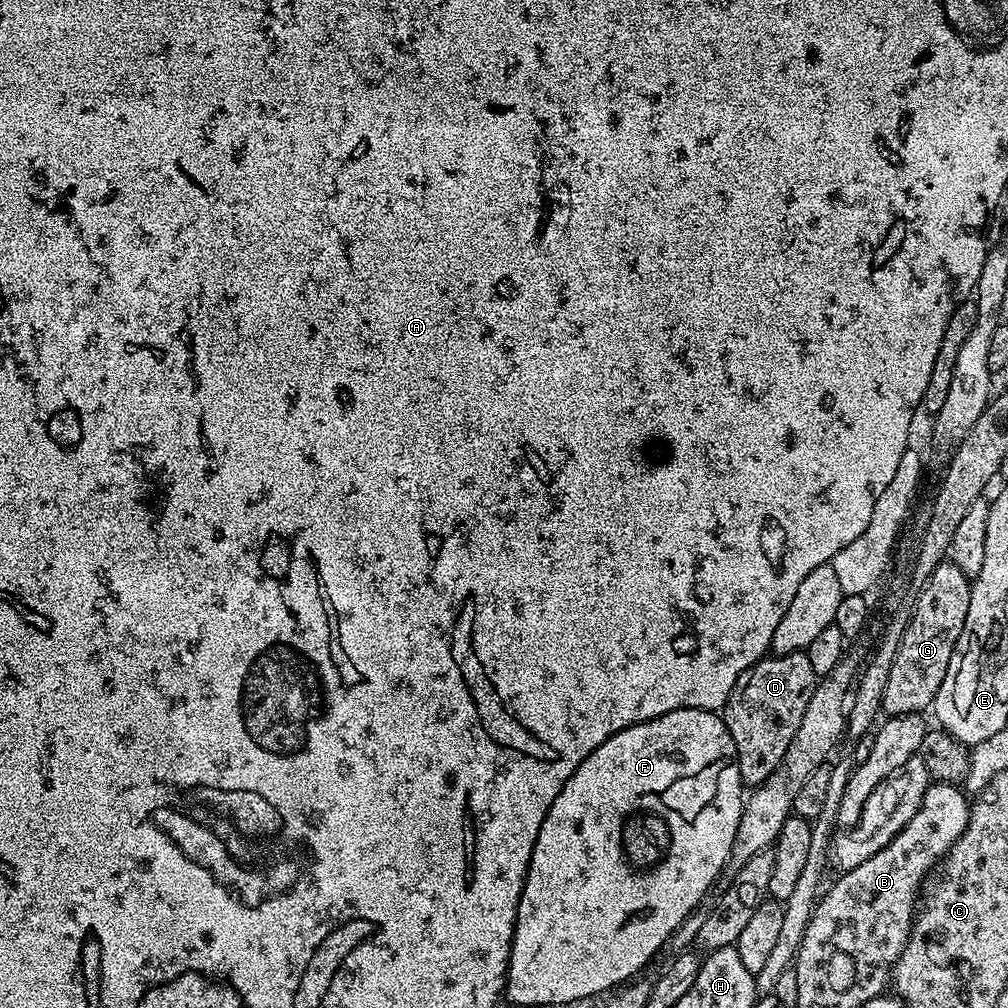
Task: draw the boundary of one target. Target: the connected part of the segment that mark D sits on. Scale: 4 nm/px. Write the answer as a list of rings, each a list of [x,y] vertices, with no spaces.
[[[807,651],[791,652],[785,656],[769,654],[744,671],[743,679],[724,704],[722,715],[725,726],[730,730],[730,738],[734,738],[736,765],[745,785],[766,782],[766,778],[770,778],[770,774],[774,774],[776,767],[784,761],[790,742],[794,742],[794,734],[798,734],[802,726],[802,714],[806,714],[806,705],[810,703],[817,683],[818,678],[814,674],[814,666],[810,666]]]

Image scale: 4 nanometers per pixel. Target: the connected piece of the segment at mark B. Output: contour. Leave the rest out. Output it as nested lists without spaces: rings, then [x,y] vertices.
[[[929,783],[920,809],[916,811],[914,818],[910,818],[910,822],[906,822],[906,826],[902,826],[902,830],[890,843],[882,850],[878,850],[874,858],[866,858],[862,866],[854,866],[854,870],[835,877],[837,880],[833,882],[832,889],[819,897],[810,922],[806,926],[806,934],[802,942],[796,945],[794,971],[798,978],[798,994],[820,994],[820,990],[826,988],[822,984],[828,984],[826,980],[822,980],[822,974],[842,976],[842,980],[848,982],[846,994],[862,994],[866,1002],[881,995],[889,987],[892,969],[896,967],[898,958],[912,933],[912,921],[916,918],[922,889],[929,879],[928,871],[932,867],[933,871],[943,861],[949,848],[954,846],[954,842],[958,842],[958,838],[968,826],[969,811],[969,797],[957,785]]]

